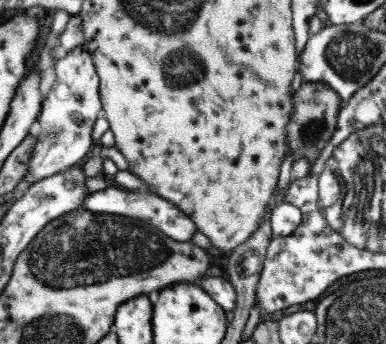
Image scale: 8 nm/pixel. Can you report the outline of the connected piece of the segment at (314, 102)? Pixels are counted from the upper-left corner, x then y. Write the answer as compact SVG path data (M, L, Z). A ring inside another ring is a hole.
M302 82L292 94L292 112L286 125L286 155L292 158L292 164L298 158L306 158L308 164L314 163L320 156L320 151L331 139L336 128L337 112L341 107L342 99L326 83Z

